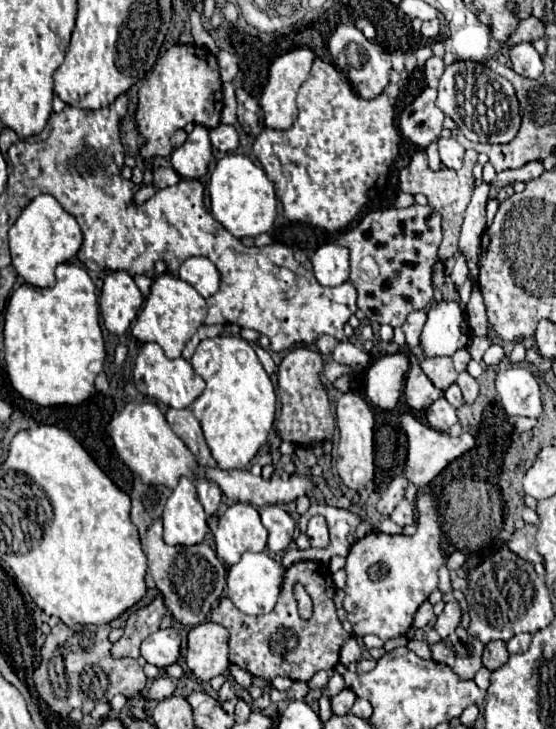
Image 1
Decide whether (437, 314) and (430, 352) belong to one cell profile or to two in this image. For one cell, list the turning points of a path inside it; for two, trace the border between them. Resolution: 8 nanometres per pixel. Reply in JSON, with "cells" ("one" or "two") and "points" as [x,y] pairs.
{"cells":"one","points":[[437,333]]}

